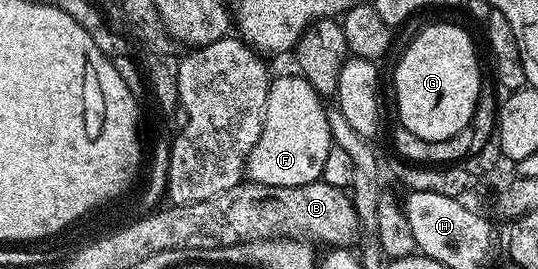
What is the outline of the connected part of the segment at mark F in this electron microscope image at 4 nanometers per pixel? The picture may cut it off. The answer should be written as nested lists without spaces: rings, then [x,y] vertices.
[[[297,72],[282,74],[270,83],[263,130],[247,156],[245,177],[262,185],[304,185],[321,179],[324,160],[332,139],[328,128],[327,107],[308,80]]]

